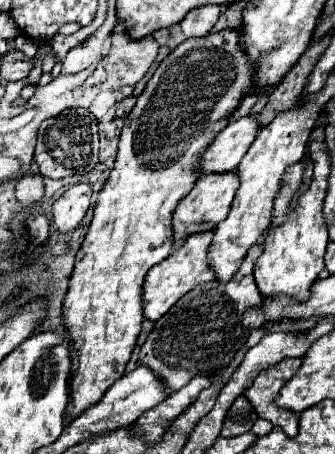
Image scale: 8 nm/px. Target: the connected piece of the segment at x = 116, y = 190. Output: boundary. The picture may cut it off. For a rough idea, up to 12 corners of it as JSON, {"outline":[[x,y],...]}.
{"outline":[[187,38],[125,120],[63,300],[71,414],[125,374],[143,278],[253,88]]}

